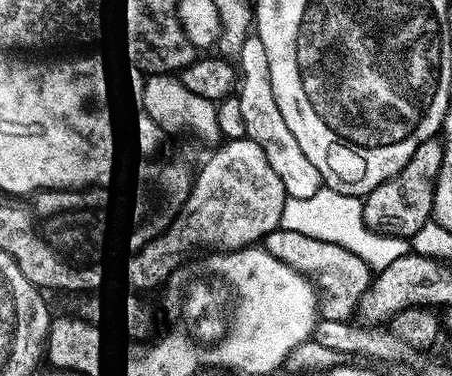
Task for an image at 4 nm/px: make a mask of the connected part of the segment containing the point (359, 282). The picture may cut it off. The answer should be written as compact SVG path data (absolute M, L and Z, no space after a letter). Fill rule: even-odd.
M277 229L265 236L262 246L264 250L277 255L285 263L292 264L303 274L309 277L317 275L324 279L324 287L328 290L325 314L330 321L351 320L357 312L361 297L374 280L373 268L368 267L354 253L350 253L350 249L342 249L342 245L330 245L330 241L318 241L318 237L306 237L306 233Z

